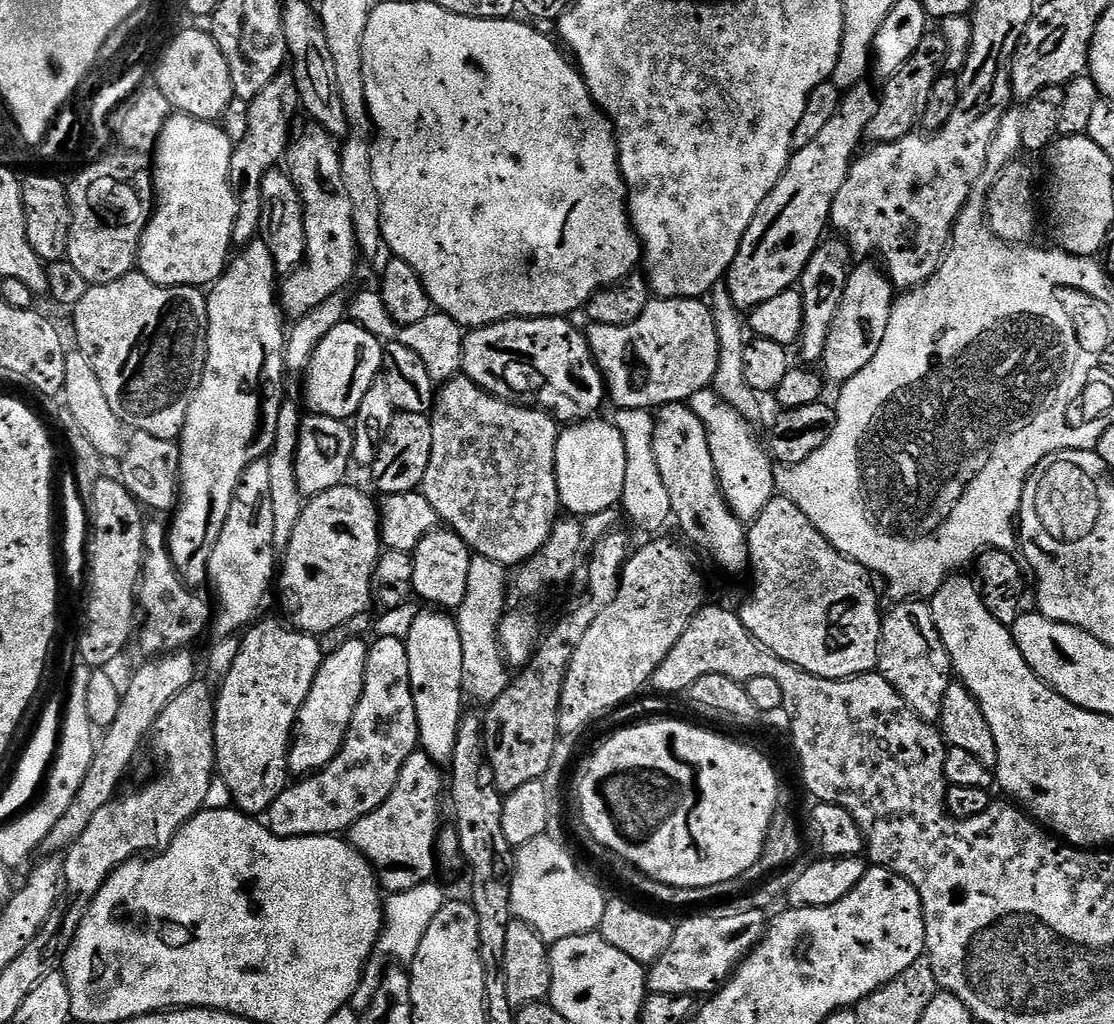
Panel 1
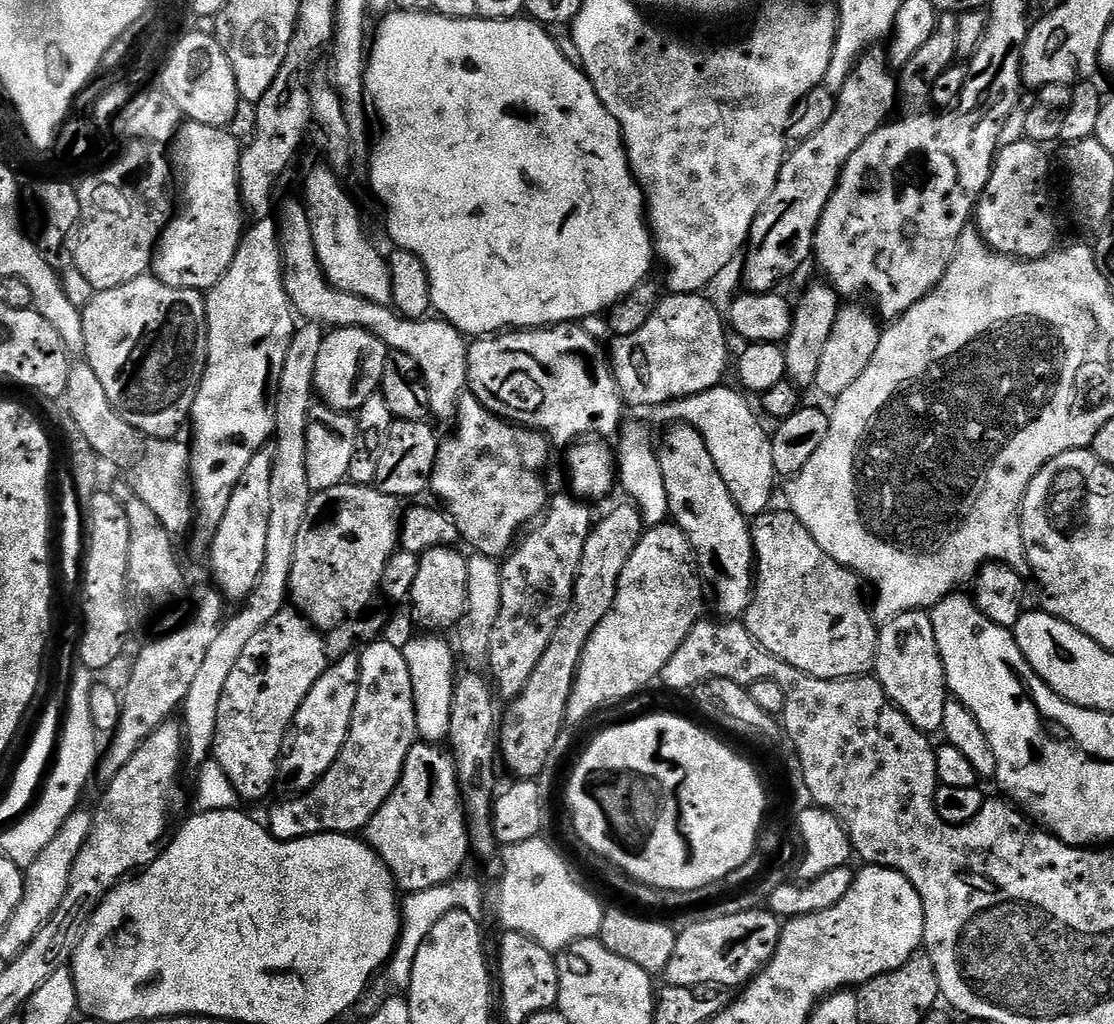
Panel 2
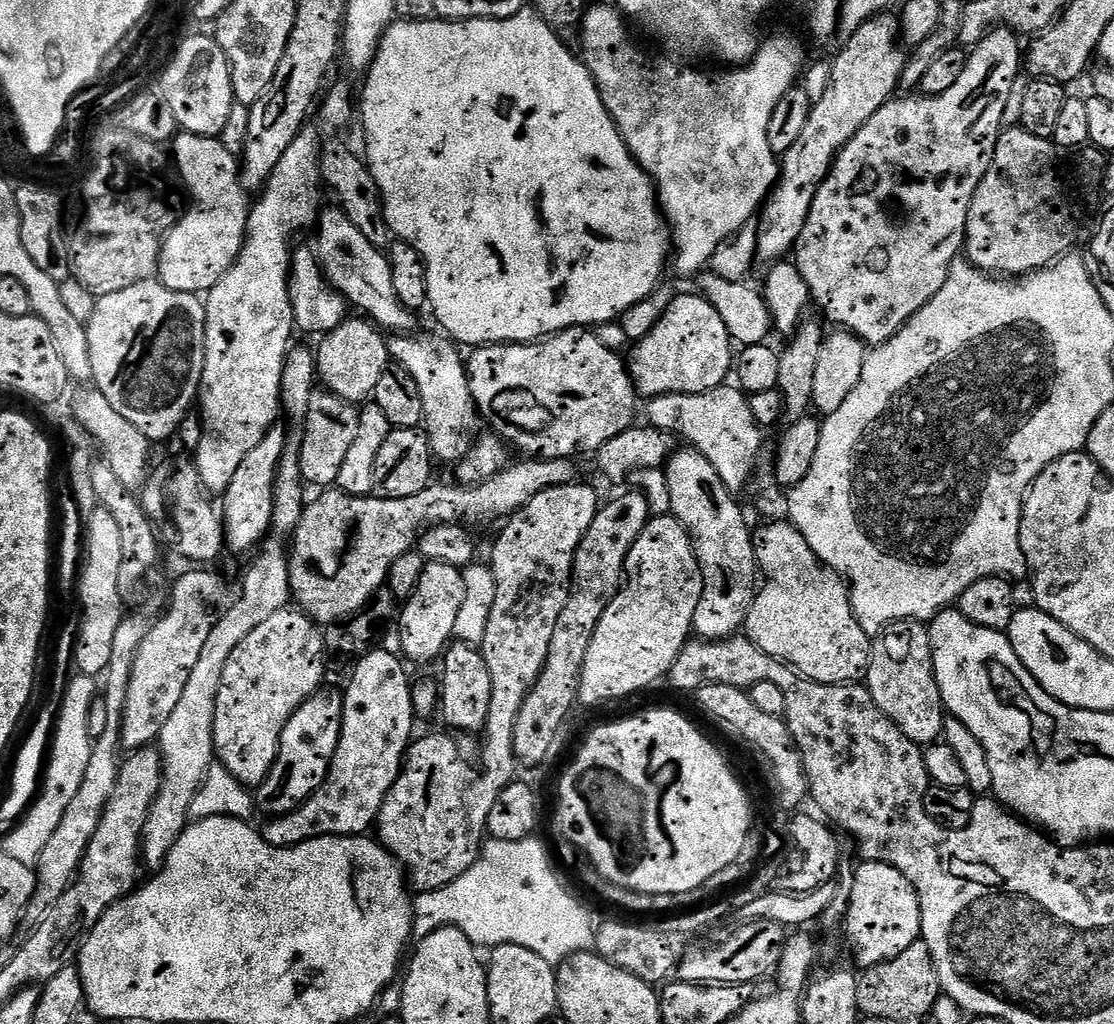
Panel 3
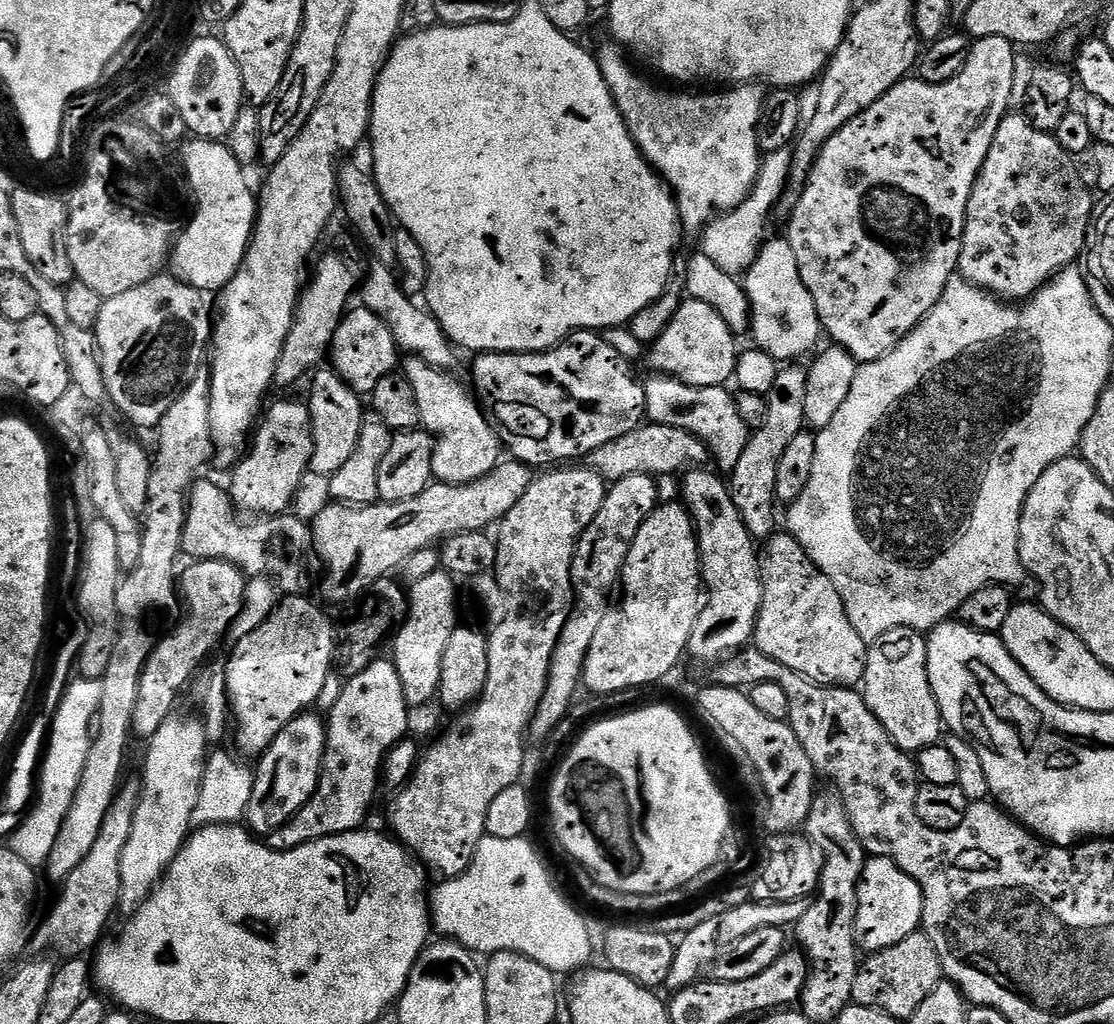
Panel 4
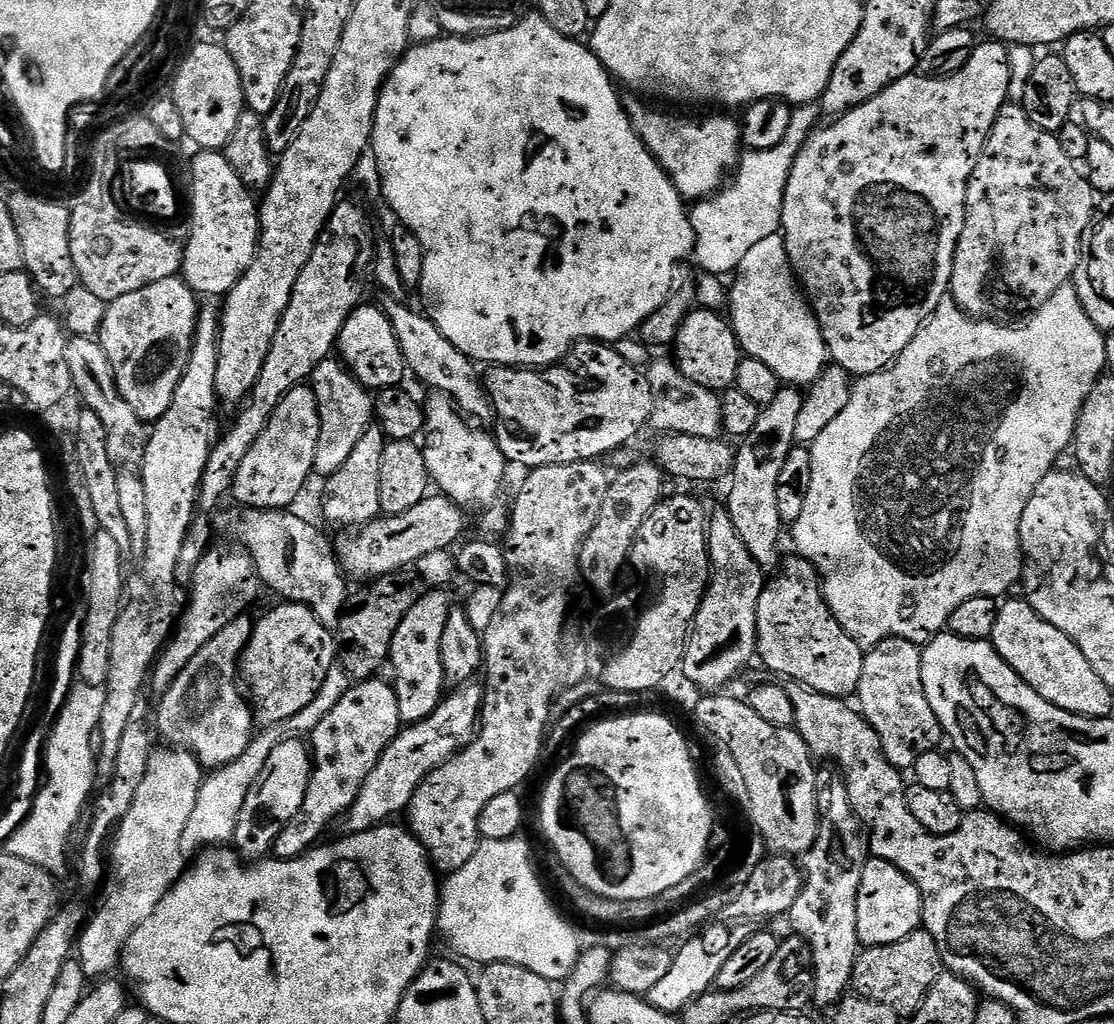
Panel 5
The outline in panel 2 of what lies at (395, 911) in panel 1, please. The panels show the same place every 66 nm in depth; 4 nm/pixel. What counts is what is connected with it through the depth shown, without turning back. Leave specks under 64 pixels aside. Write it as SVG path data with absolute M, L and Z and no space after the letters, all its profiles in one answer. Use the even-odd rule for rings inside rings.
M457 878L447 884L434 886L430 890L409 892L403 897L400 910L400 919L402 921L400 937L396 940L396 948L392 951L392 957L389 958L388 963L384 965L382 971L373 979L370 985L373 993L375 991L384 992L380 994L407 993L408 983L412 977L414 958L418 954L418 949L421 948L422 942L426 942L430 930L434 930L438 918L450 914L455 908L463 908L464 911L473 914L479 913L480 888L474 881L464 879Z

